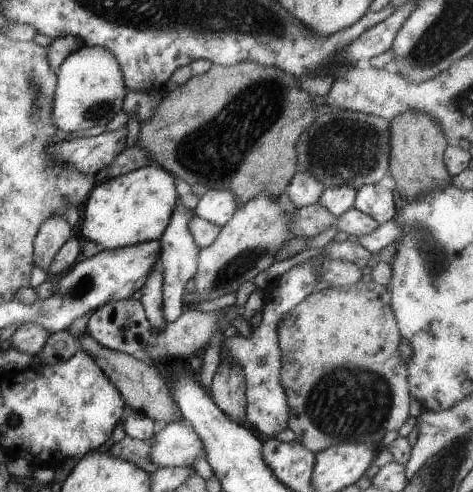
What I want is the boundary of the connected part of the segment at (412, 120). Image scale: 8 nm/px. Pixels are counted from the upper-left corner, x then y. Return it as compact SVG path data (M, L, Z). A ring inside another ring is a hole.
M412 109L398 113L389 120L389 133L390 176L404 201L419 197L426 191L442 188L450 182L451 176L443 161L444 149L450 142L430 115Z

